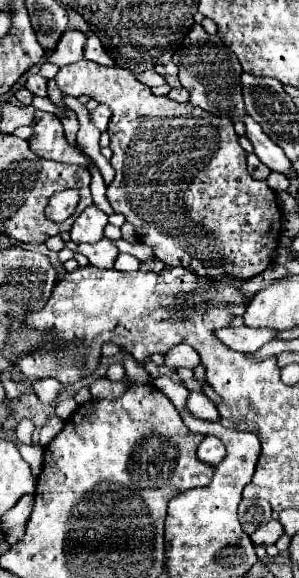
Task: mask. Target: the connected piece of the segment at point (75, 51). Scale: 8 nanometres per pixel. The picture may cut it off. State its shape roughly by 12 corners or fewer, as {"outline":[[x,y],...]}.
{"outline":[[65,30],[47,62],[65,66],[83,58],[85,38]]}

